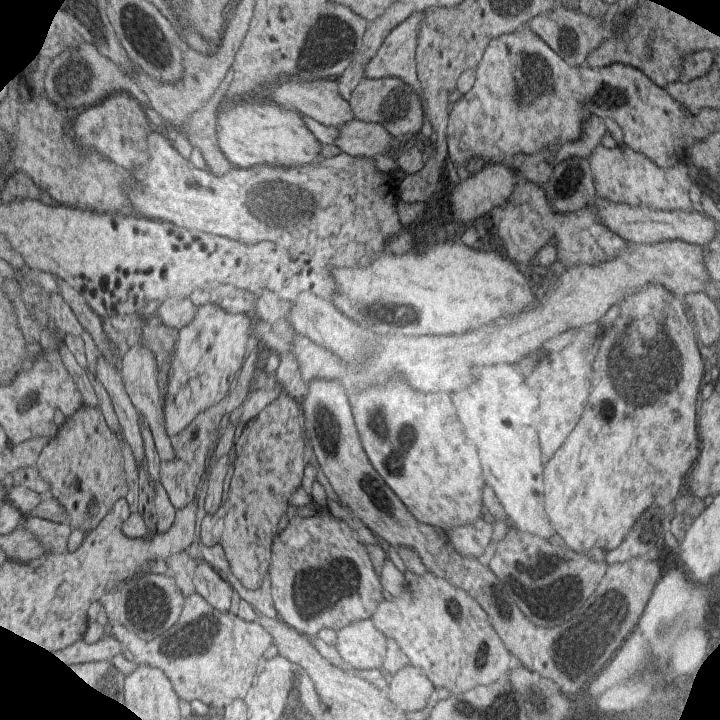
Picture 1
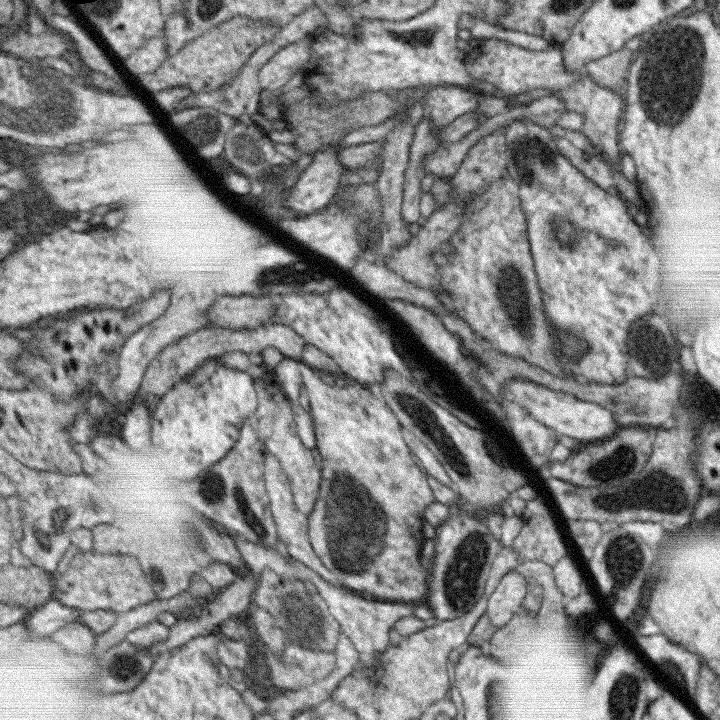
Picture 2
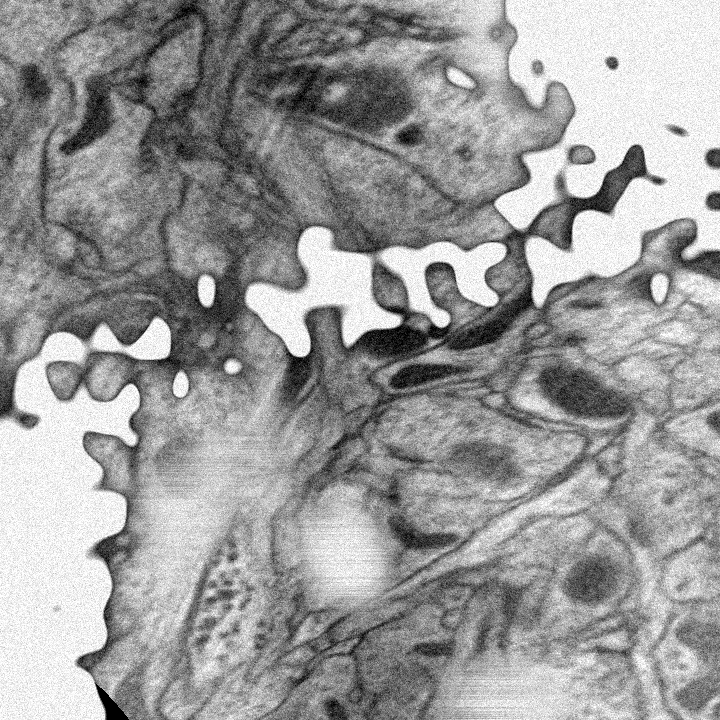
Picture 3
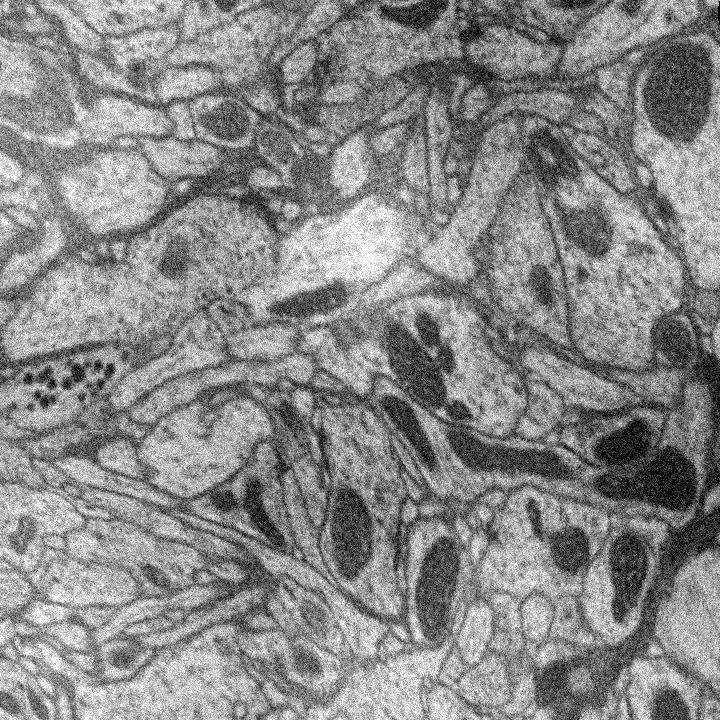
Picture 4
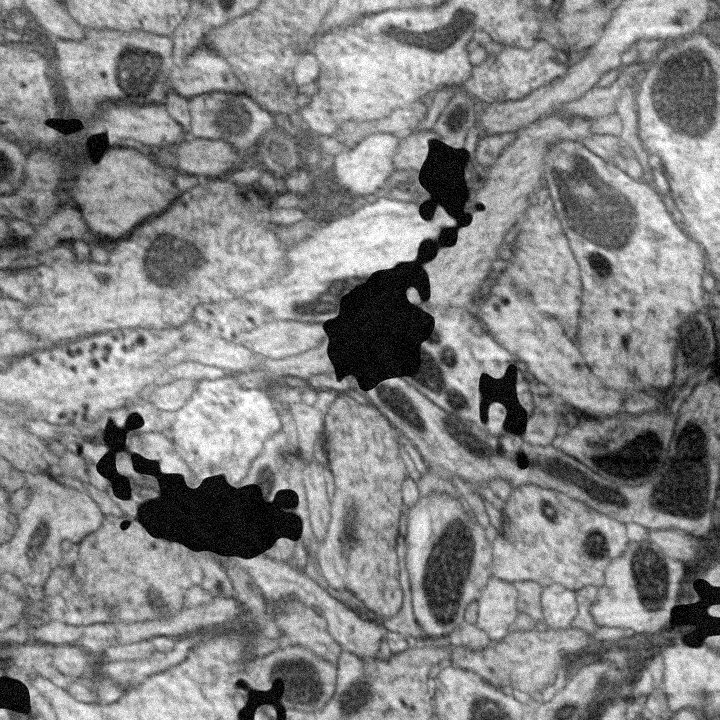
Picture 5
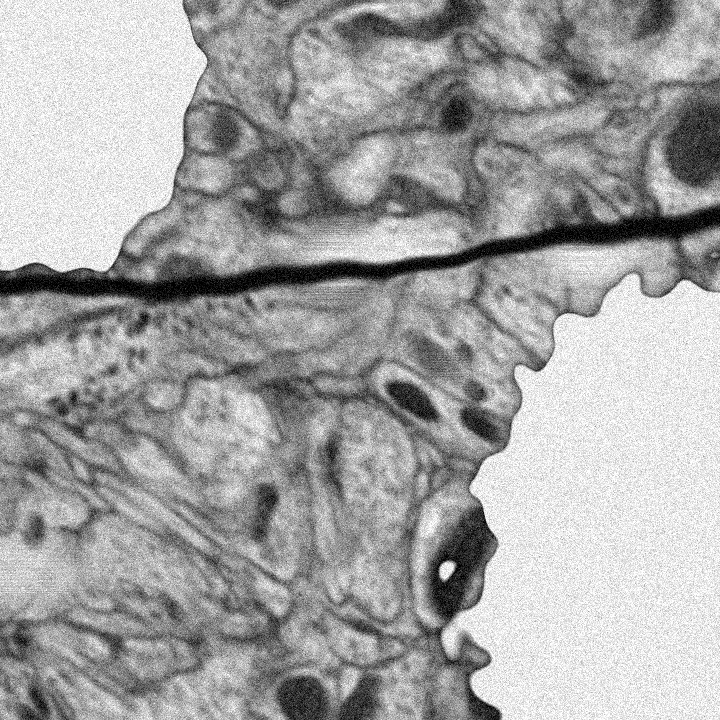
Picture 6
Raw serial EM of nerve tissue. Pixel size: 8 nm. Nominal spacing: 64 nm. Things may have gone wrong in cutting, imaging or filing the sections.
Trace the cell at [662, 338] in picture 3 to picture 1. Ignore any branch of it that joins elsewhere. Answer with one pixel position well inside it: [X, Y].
[410, 689]

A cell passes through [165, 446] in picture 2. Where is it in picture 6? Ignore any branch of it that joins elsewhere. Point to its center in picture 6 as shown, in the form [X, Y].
[228, 429]

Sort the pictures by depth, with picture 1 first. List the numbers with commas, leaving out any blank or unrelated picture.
1, 6, 5, 3, 4, 2

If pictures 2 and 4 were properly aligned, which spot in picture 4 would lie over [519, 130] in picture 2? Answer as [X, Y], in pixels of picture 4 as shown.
[523, 116]

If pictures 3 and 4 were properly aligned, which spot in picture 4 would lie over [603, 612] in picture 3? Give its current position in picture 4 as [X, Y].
[290, 679]

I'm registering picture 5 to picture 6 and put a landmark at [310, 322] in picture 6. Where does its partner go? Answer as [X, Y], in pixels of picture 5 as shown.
[311, 332]

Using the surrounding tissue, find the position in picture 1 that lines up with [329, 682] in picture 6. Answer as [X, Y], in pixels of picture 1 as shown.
[174, 599]

